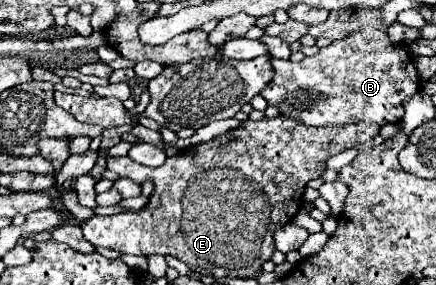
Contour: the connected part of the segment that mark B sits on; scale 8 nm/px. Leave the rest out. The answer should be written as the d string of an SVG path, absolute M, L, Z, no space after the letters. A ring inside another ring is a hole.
M362 30L360 34L350 34L338 42L332 42L326 48L320 48L316 56L304 58L302 62L292 60L278 60L272 58L272 66L276 70L274 80L260 92L266 102L286 118L302 122L306 126L326 126L326 124L350 124L350 122L376 122L376 124L396 124L404 116L402 102L412 98L418 88L420 80L416 74L416 66L412 54L406 44L392 44L384 30Z

